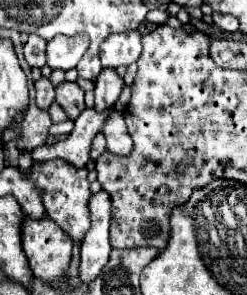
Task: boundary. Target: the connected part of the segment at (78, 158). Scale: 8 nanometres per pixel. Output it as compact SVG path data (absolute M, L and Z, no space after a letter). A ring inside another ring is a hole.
M85 108L75 120L75 128L67 139L53 145L43 145L31 152L34 161L45 162L53 158L61 158L73 166L85 166L89 162L89 148L95 134L103 128L107 118L115 108L107 108L105 112L97 112L95 108Z

